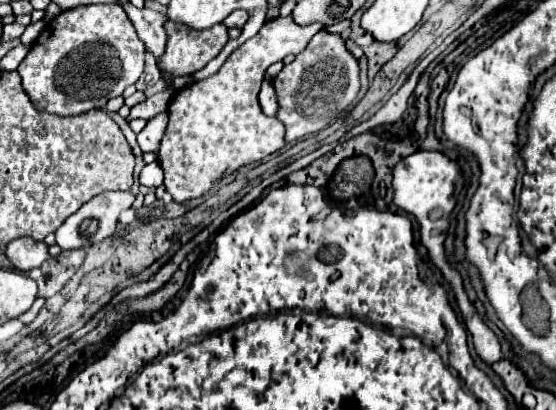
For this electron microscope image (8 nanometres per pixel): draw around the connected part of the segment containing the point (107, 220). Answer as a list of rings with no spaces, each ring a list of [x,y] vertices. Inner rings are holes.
[[[103,192],[95,196],[91,202],[85,202],[75,214],[71,214],[55,232],[55,240],[61,246],[61,250],[75,250],[83,246],[91,246],[93,242],[101,242],[109,236],[113,236],[113,230],[117,226],[117,218],[123,210],[131,208],[135,196],[131,192]]]

